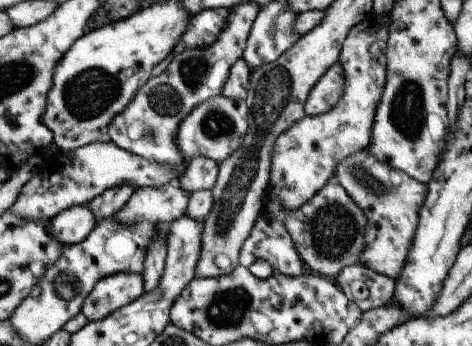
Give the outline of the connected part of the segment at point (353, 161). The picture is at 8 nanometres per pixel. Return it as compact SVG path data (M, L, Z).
M367 147L345 157L343 161L337 161L332 176L332 180L339 183L353 204L365 215L365 246L358 254L356 263L395 282L405 264L416 231L418 212L426 195L426 185L379 162Z

